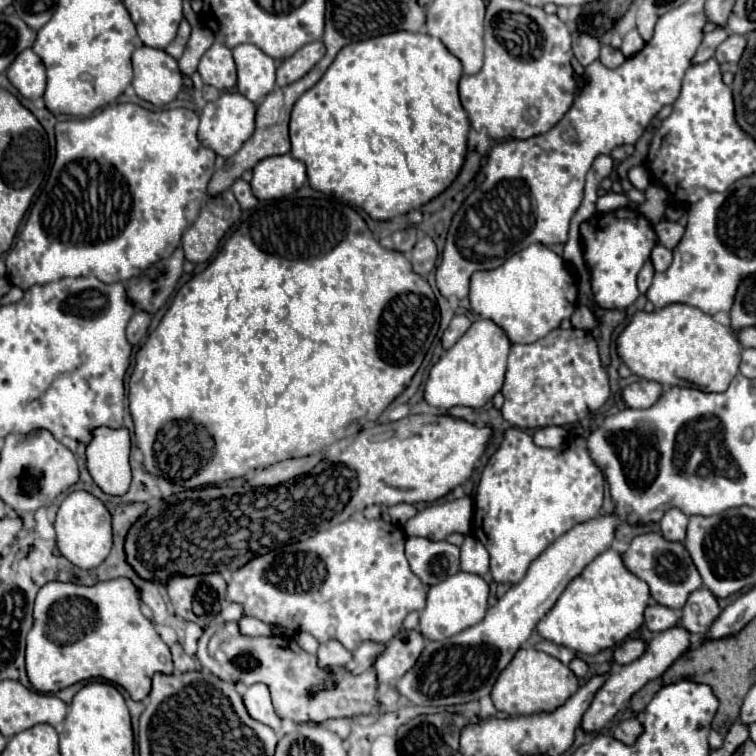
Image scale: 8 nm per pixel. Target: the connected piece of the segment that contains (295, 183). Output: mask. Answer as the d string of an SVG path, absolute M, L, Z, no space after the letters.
M292 155L266 157L254 167L252 193L258 199L280 199L292 195L306 181L306 165Z

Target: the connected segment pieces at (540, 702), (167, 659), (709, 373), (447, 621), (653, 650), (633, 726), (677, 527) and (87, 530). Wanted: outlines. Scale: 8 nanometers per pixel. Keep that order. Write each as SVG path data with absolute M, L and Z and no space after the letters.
M520 649L510 665L500 673L492 689L492 701L498 711L508 715L534 715L562 707L578 691L578 687L578 677L556 657L548 657L536 649Z
M128 577L102 581L90 587L62 581L46 583L38 591L34 605L34 625L26 637L26 673L32 687L42 693L58 693L60 689L66 689L74 683L102 677L124 687L134 701L146 699L150 693L152 675L172 675L174 665L168 645L158 635L154 623L142 615L140 605L140 589Z
M682 303L666 305L654 313L646 313L646 311L636 313L628 323L628 327L620 333L616 343L618 343L618 355L638 377L658 383L668 383L668 385L688 383L704 393L724 393L728 389L730 381L738 373L740 353L742 353L736 333L730 327L720 325L718 321L714 321L712 315L700 311L698 307L682 305Z
M456 573L438 585L432 585L428 591L426 607L420 615L420 633L430 641L442 641L442 637L452 637L470 625L482 621L488 609L488 583L480 575Z
M672 627L672 629L666 629L662 633L658 633L646 647L644 655L640 659L636 659L634 663L630 665L622 665L622 667L616 667L610 677L604 681L604 685L598 689L590 709L586 711L584 719L582 719L582 727L586 733L598 733L628 701L634 693L638 693L648 681L652 679L658 679L664 675L664 671L692 645L690 641L690 633L684 629L684 627Z
M632 717L632 719L626 719L626 721L614 731L614 737L620 739L622 743L626 743L626 745L634 745L636 739L642 735L642 731L644 731L642 723L640 723L636 717Z
M670 509L660 521L660 533L668 541L682 543L686 537L686 525L688 525L688 517L680 509Z
M72 491L60 505L56 521L56 543L60 553L80 569L98 567L112 549L112 519L102 501L88 491Z

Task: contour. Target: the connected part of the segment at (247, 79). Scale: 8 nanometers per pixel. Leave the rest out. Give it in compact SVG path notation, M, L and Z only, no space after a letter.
M238 45L232 53L238 69L238 93L258 103L274 89L274 59L262 53L256 45Z

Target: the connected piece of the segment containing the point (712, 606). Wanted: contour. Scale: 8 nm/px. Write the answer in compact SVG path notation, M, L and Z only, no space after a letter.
M706 587L694 591L682 609L682 625L696 635L708 635L714 619L720 615L720 607L712 591Z

